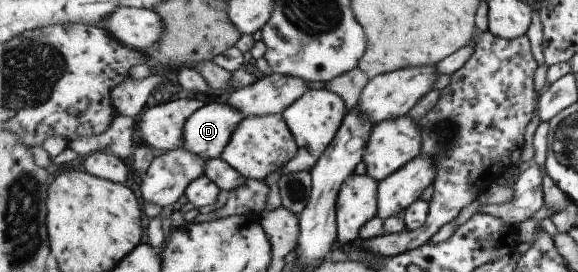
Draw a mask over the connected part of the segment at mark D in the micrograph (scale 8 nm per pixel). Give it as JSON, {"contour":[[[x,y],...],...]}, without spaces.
{"contour":[[[227,101],[209,102],[189,118],[184,133],[186,142],[181,149],[192,151],[206,160],[219,158],[247,117],[249,115]]]}

